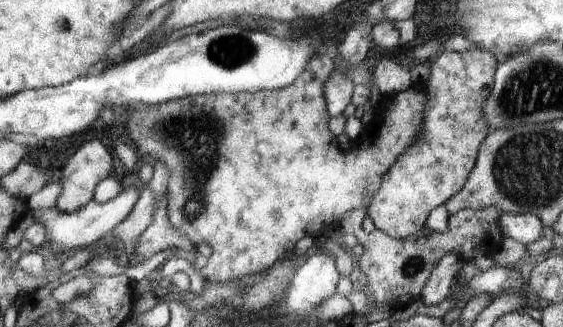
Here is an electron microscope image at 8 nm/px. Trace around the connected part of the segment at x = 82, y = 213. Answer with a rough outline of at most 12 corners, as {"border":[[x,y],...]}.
{"border":[[135,184],[107,204],[75,212],[33,209],[51,254],[107,238],[141,198]]}

